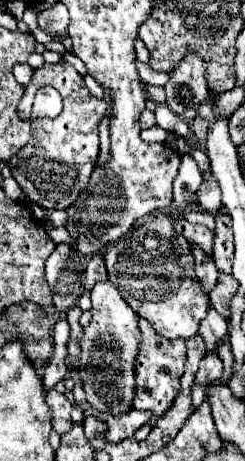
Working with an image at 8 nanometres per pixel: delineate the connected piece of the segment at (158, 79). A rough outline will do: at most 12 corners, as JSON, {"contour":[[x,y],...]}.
{"contour":[[138,62],[138,73],[145,85],[163,87],[169,73],[152,70],[149,64]]}

